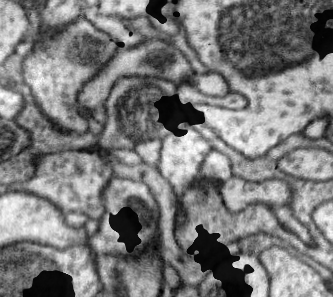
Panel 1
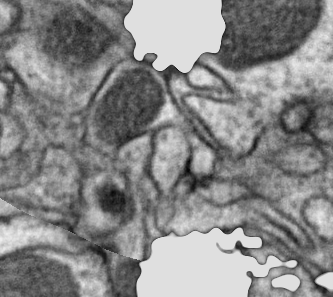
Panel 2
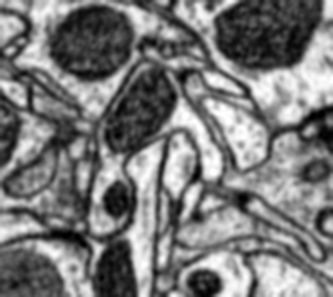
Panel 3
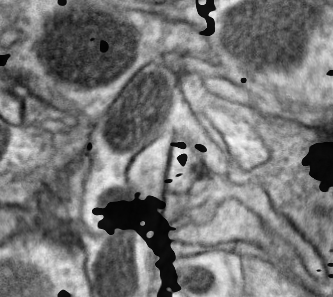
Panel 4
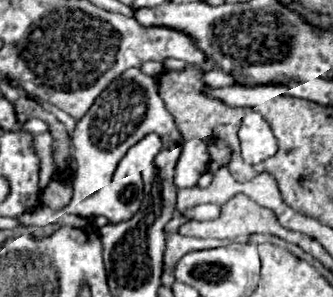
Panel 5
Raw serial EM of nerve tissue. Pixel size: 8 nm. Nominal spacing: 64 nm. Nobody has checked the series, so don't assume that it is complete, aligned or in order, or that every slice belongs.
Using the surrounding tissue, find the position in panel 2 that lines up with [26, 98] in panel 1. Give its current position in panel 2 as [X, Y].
[9, 85]

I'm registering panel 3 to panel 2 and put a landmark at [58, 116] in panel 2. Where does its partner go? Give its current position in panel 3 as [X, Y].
[74, 120]

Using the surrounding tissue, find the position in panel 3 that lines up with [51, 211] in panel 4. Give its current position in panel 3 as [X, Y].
[58, 214]

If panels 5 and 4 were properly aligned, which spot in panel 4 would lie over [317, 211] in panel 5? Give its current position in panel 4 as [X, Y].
[302, 222]

